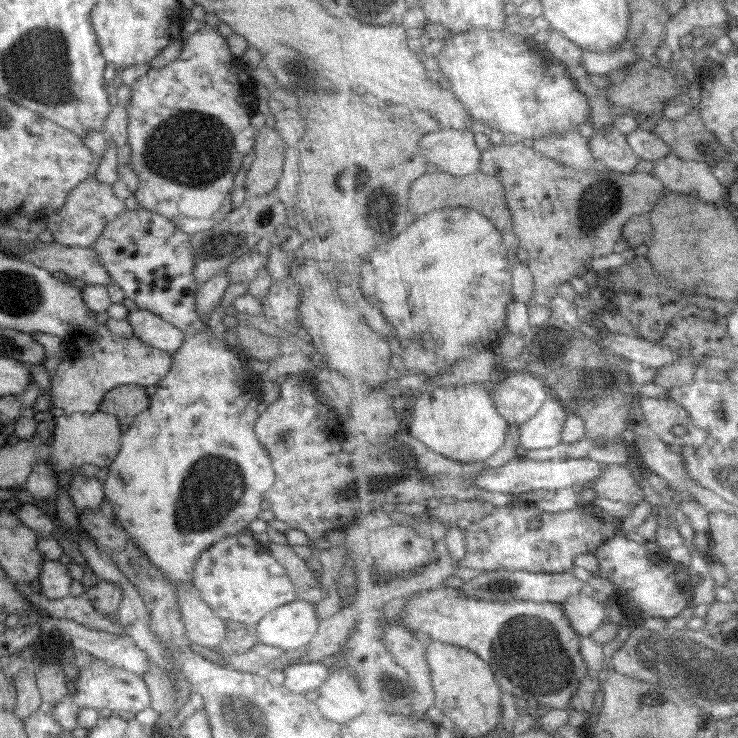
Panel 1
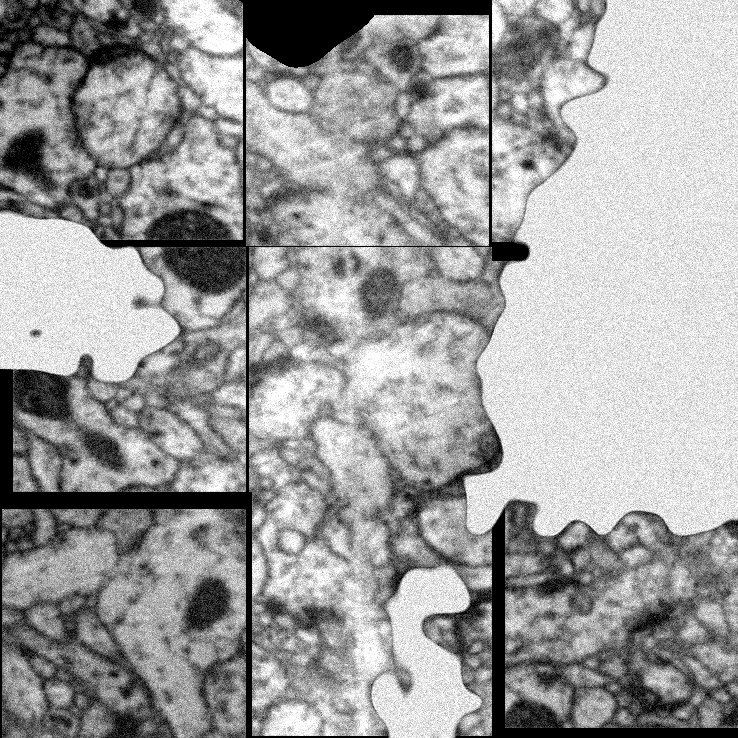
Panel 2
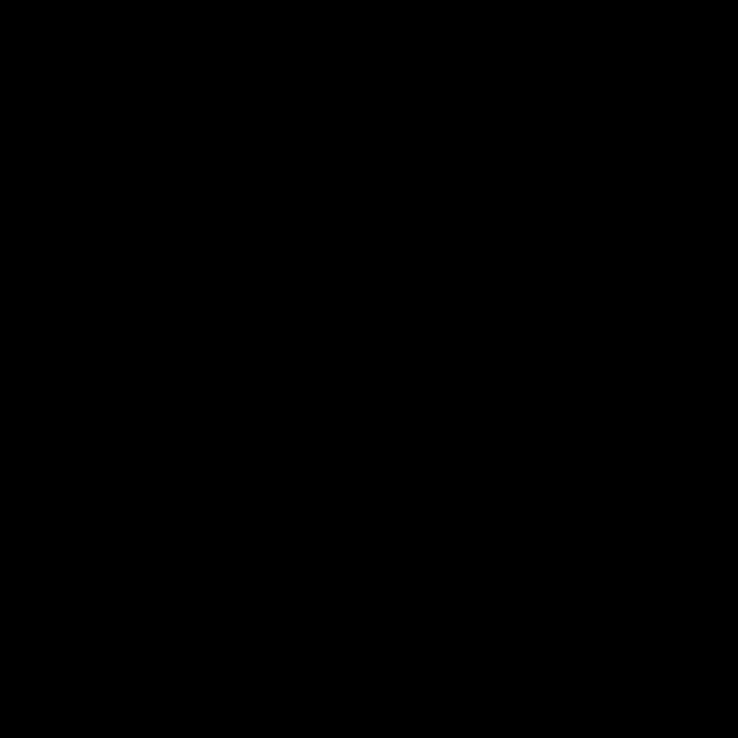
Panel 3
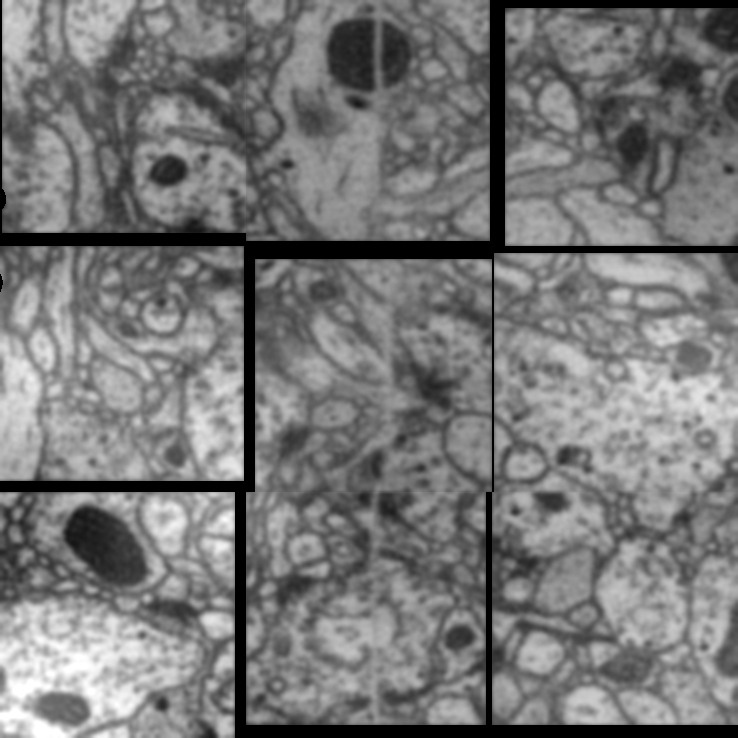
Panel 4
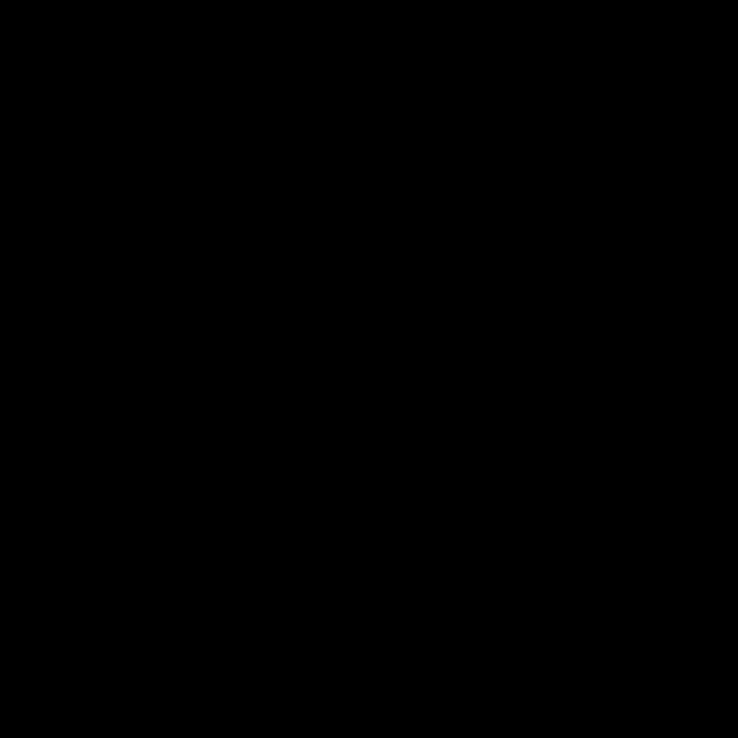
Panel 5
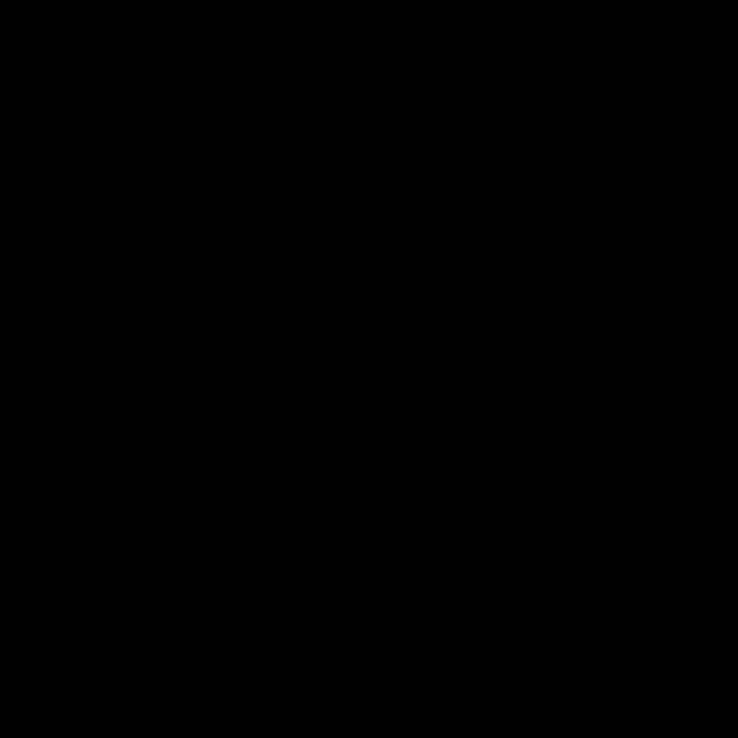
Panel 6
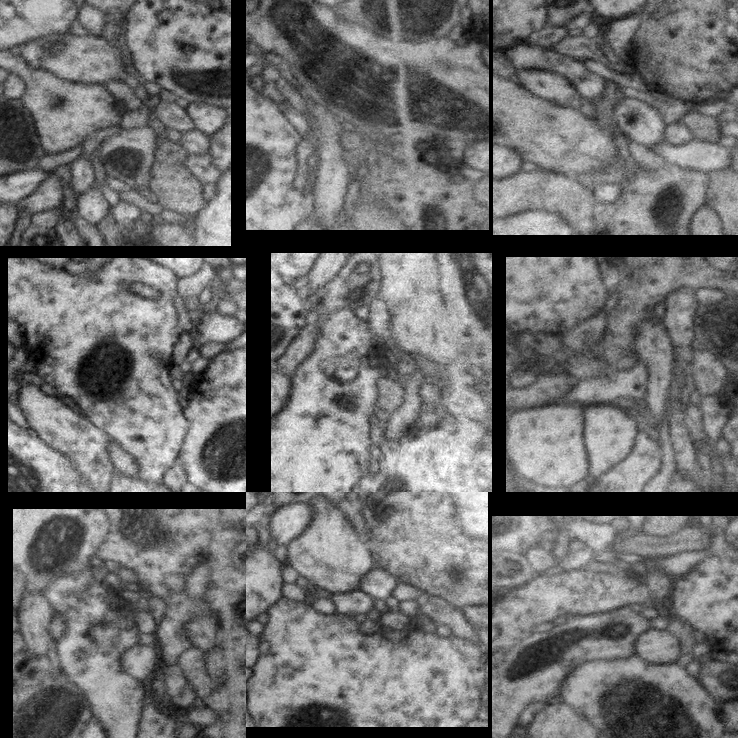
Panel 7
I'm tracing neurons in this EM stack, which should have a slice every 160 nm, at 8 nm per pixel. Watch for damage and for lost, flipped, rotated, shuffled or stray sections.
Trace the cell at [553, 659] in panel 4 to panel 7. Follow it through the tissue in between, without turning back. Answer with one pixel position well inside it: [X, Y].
[659, 647]

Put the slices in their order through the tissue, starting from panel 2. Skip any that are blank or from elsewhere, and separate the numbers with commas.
2, 1, 7, 4

